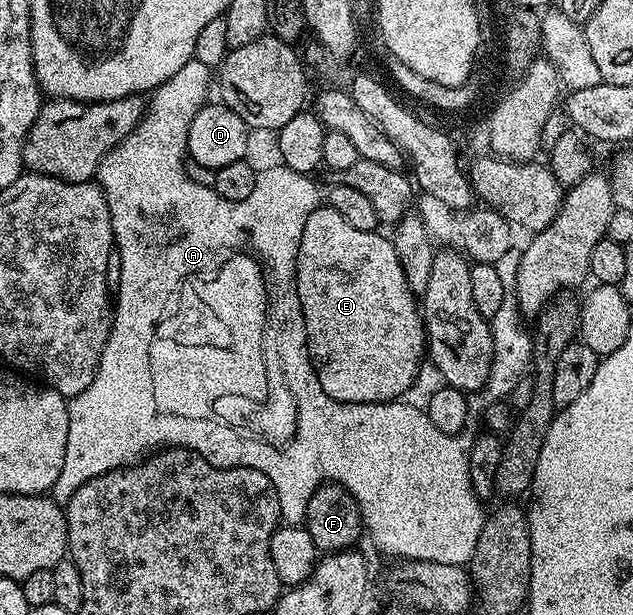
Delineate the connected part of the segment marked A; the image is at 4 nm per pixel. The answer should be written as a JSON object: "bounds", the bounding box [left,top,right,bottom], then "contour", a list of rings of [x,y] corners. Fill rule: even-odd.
{"bounds":[51,59,486,567],"contour":[[[189,59],[187,65],[183,65],[183,69],[179,69],[179,73],[175,73],[175,77],[171,77],[163,85],[159,85],[156,91],[152,92],[147,99],[147,110],[142,114],[140,123],[134,127],[133,132],[127,136],[119,145],[115,145],[101,159],[101,164],[97,166],[96,182],[101,188],[101,192],[105,195],[105,200],[109,206],[109,216],[111,217],[111,229],[113,230],[113,241],[115,248],[120,254],[120,280],[119,287],[115,292],[115,304],[113,312],[113,328],[109,330],[109,340],[101,354],[101,360],[97,366],[95,377],[91,381],[91,385],[87,385],[87,389],[83,389],[83,393],[72,396],[68,400],[69,404],[69,424],[67,425],[67,453],[63,453],[63,469],[59,469],[59,477],[53,486],[51,497],[57,503],[62,505],[68,503],[70,497],[75,493],[75,489],[79,489],[87,481],[91,481],[100,475],[106,475],[112,471],[117,471],[120,467],[131,467],[135,463],[140,463],[154,449],[186,447],[188,451],[194,451],[196,455],[202,455],[209,463],[215,463],[218,467],[256,467],[259,473],[263,473],[271,481],[271,485],[275,489],[275,493],[279,497],[279,509],[281,510],[282,520],[289,525],[301,525],[305,522],[305,510],[307,509],[307,501],[313,496],[313,490],[322,482],[322,480],[330,483],[337,483],[347,493],[353,495],[353,499],[357,503],[357,508],[361,511],[361,522],[364,530],[367,532],[367,539],[374,543],[379,550],[385,555],[398,555],[398,560],[408,561],[410,559],[418,559],[419,561],[431,561],[439,565],[455,565],[456,567],[465,567],[473,558],[475,545],[479,541],[479,533],[481,527],[485,524],[486,516],[481,515],[482,504],[479,502],[476,493],[471,485],[471,473],[469,472],[469,449],[471,446],[470,436],[462,433],[460,435],[448,435],[443,433],[443,429],[435,429],[435,425],[429,419],[428,410],[412,407],[406,401],[394,401],[391,403],[357,403],[357,411],[341,411],[341,415],[337,415],[337,419],[329,419],[329,415],[325,415],[325,419],[317,419],[317,427],[321,427],[321,431],[325,431],[325,435],[321,435],[321,439],[325,439],[325,443],[329,443],[329,431],[333,431],[333,451],[337,451],[337,455],[329,455],[329,459],[333,459],[333,463],[329,463],[329,459],[325,459],[325,463],[321,463],[321,459],[314,457],[313,459],[301,459],[301,467],[297,467],[297,463],[293,463],[293,471],[301,471],[301,475],[293,475],[293,471],[289,471],[289,467],[285,467],[285,463],[280,463],[280,459],[285,459],[282,444],[276,442],[271,447],[271,455],[257,460],[259,451],[255,446],[265,447],[268,445],[271,432],[267,429],[256,429],[251,427],[237,426],[236,418],[264,418],[266,414],[264,407],[269,407],[269,395],[273,395],[273,391],[269,391],[269,370],[266,366],[267,349],[279,341],[283,337],[283,333],[306,333],[306,325],[303,321],[302,306],[299,305],[299,297],[297,296],[297,259],[299,253],[299,241],[303,237],[303,228],[307,225],[307,217],[313,211],[315,200],[313,200],[313,179],[303,173],[295,173],[295,169],[280,165],[266,171],[258,171],[257,184],[251,195],[241,201],[241,207],[229,207],[229,201],[223,197],[219,197],[219,193],[213,190],[208,182],[196,183],[195,180],[189,179],[189,175],[185,172],[185,163],[187,164],[187,133],[191,129],[191,121],[195,121],[195,113],[199,113],[199,109],[204,107],[209,95],[209,75],[211,68],[203,65],[203,61],[198,59]],[[181,288],[189,289],[191,298],[196,299],[201,307],[207,307],[211,312],[210,316],[220,321],[221,324],[229,328],[229,335],[223,335],[225,341],[225,354],[227,355],[227,374],[233,378],[234,384],[241,385],[245,383],[245,387],[249,391],[241,391],[240,388],[234,387],[229,393],[219,393],[219,395],[211,395],[209,399],[203,399],[203,413],[195,413],[195,415],[183,415],[171,409],[165,409],[159,401],[157,401],[157,393],[153,393],[151,383],[155,383],[155,373],[163,369],[165,361],[169,359],[167,351],[175,351],[175,343],[173,341],[181,341],[181,349],[183,351],[193,351],[193,347],[197,345],[197,349],[213,349],[213,326],[209,324],[209,319],[203,317],[200,319],[201,311],[189,299],[181,299]]]}

